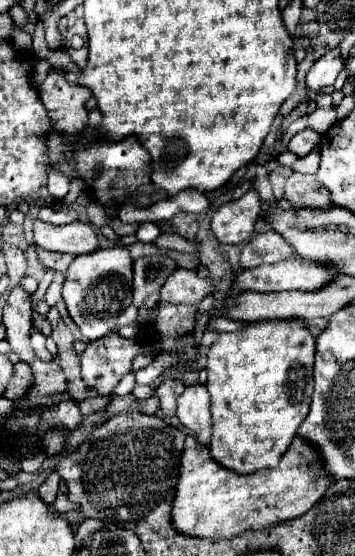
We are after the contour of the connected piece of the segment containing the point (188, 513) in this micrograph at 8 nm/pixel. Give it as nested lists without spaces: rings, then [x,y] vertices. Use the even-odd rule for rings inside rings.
[[[194,435],[186,439],[178,489],[172,505],[174,527],[192,537],[224,539],[244,533],[246,529],[264,529],[272,523],[304,515],[312,509],[326,489],[336,483],[326,475],[320,449],[300,435],[272,469],[262,469],[250,475],[240,475],[220,465],[206,445],[200,445]]]

